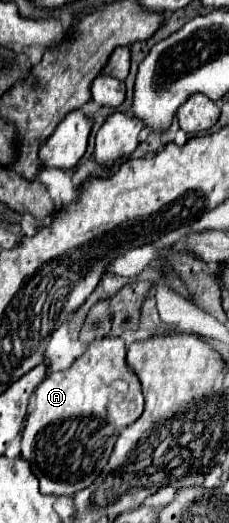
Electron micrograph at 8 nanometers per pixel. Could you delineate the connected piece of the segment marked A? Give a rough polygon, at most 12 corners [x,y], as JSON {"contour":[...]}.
{"contour":[[121,337],[35,387],[21,455],[71,497],[144,397]]}

